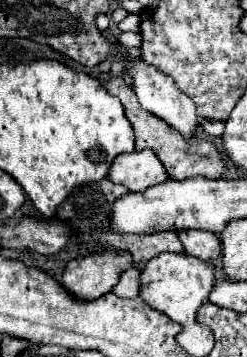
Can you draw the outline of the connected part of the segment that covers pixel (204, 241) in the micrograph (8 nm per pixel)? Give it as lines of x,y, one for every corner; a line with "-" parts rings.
181,230
177,232
183,248
187,254
197,256
205,262
211,262
219,256
221,252
221,242
217,236
211,236
209,232
201,232
201,230

